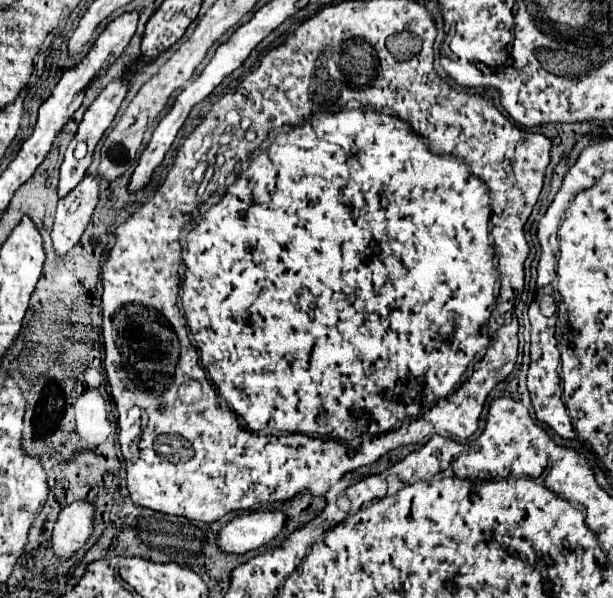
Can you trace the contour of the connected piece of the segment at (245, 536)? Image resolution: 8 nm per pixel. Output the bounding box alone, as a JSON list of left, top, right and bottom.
[216,510,286,554]

